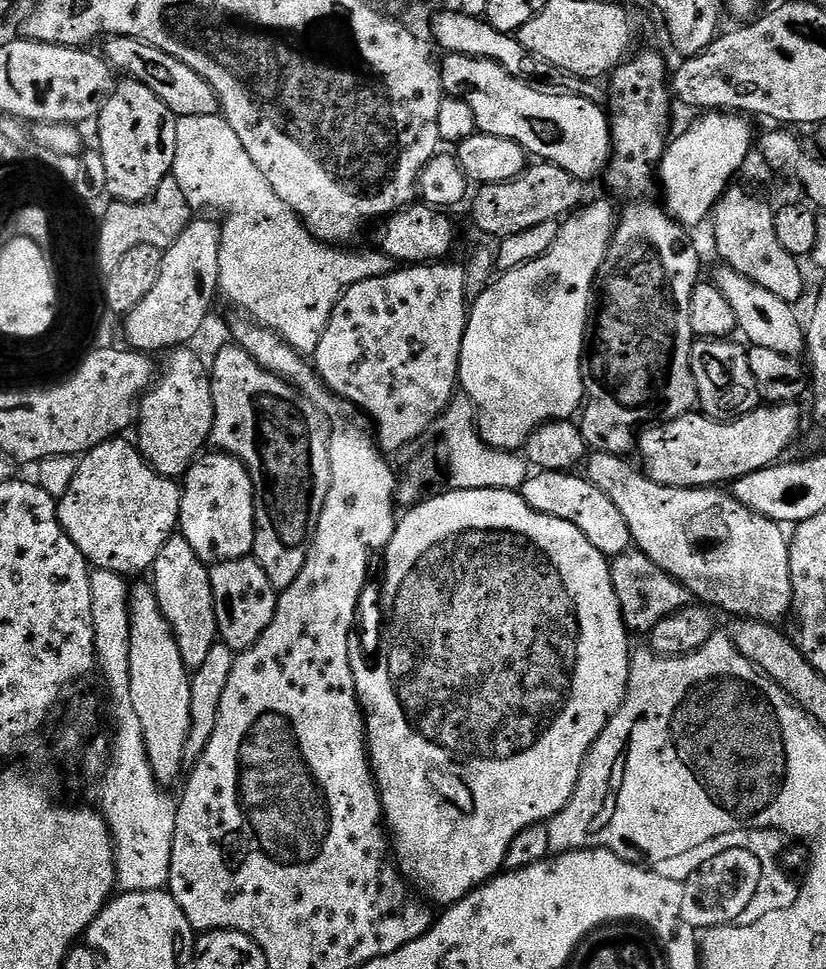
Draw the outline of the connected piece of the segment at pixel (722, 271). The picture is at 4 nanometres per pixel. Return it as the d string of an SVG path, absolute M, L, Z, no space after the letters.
M720 266L714 283L734 314L739 335L744 335L743 339L751 347L778 350L778 354L786 354L793 358L805 355L806 332L802 327L802 320L796 317L797 309L793 305L782 302L782 298L770 294L770 290L762 290L758 282L750 282L750 278L738 274L727 266Z

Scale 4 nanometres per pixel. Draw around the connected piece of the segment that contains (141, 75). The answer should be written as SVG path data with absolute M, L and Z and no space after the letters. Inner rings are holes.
M109 36L103 41L102 55L117 73L129 80L142 82L142 86L150 86L162 102L176 117L181 116L215 116L220 112L220 103L206 78L202 74L194 74L186 62L178 62L166 50L158 50L158 46L150 46L145 40L135 40L129 36Z

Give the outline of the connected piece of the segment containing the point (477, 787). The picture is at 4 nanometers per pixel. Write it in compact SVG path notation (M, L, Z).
M447 490L441 496L429 495L419 504L409 507L408 512L399 517L396 529L392 535L392 541L388 543L384 556L384 593L380 596L380 604L384 607L384 629L380 632L380 653L376 656L376 665L367 664L360 660L360 648L353 646L350 650L350 666L354 670L354 682L356 683L356 697L360 699L360 707L364 713L366 725L366 743L368 745L368 758L372 765L372 774L376 778L376 787L380 789L380 807L384 809L384 822L390 833L390 848L394 853L395 863L398 865L401 876L408 881L409 885L421 897L427 898L433 905L451 906L462 898L476 891L481 884L488 883L493 876L504 868L506 850L510 850L510 842L514 842L516 835L526 826L543 824L557 816L570 802L574 790L578 786L578 774L584 765L586 754L594 746L596 739L602 734L602 730L608 725L608 717L612 716L624 701L624 695L628 692L628 661L630 659L630 647L628 639L630 633L624 624L622 610L618 606L618 594L614 594L614 582L612 581L612 570L609 557L604 556L595 548L590 546L586 534L578 530L570 522L562 518L554 518L550 514L542 514L534 510L526 503L519 491L510 490Z

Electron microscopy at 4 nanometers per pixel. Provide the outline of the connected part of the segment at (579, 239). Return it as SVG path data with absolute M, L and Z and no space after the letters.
M610 201L585 203L560 224L554 246L550 246L542 258L497 275L494 283L471 301L468 325L460 347L458 384L476 408L476 431L490 447L516 452L523 449L538 426L552 420L572 420L575 412L577 415L581 411L586 397L580 361L590 323L590 305L617 223L618 212L612 209Z

